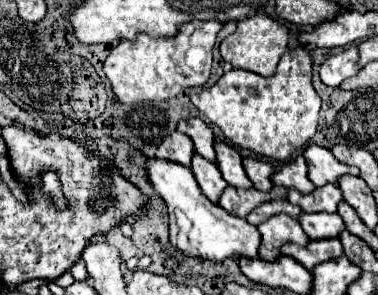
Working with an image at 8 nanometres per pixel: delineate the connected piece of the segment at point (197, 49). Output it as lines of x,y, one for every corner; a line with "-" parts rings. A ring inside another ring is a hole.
192,20
182,24
178,34
172,38
152,38
148,34
138,34
134,40
122,40
110,50
110,56
104,62
104,72
116,98
122,104
168,100
186,88
204,86
210,78
212,48
222,26
224,24
218,20

